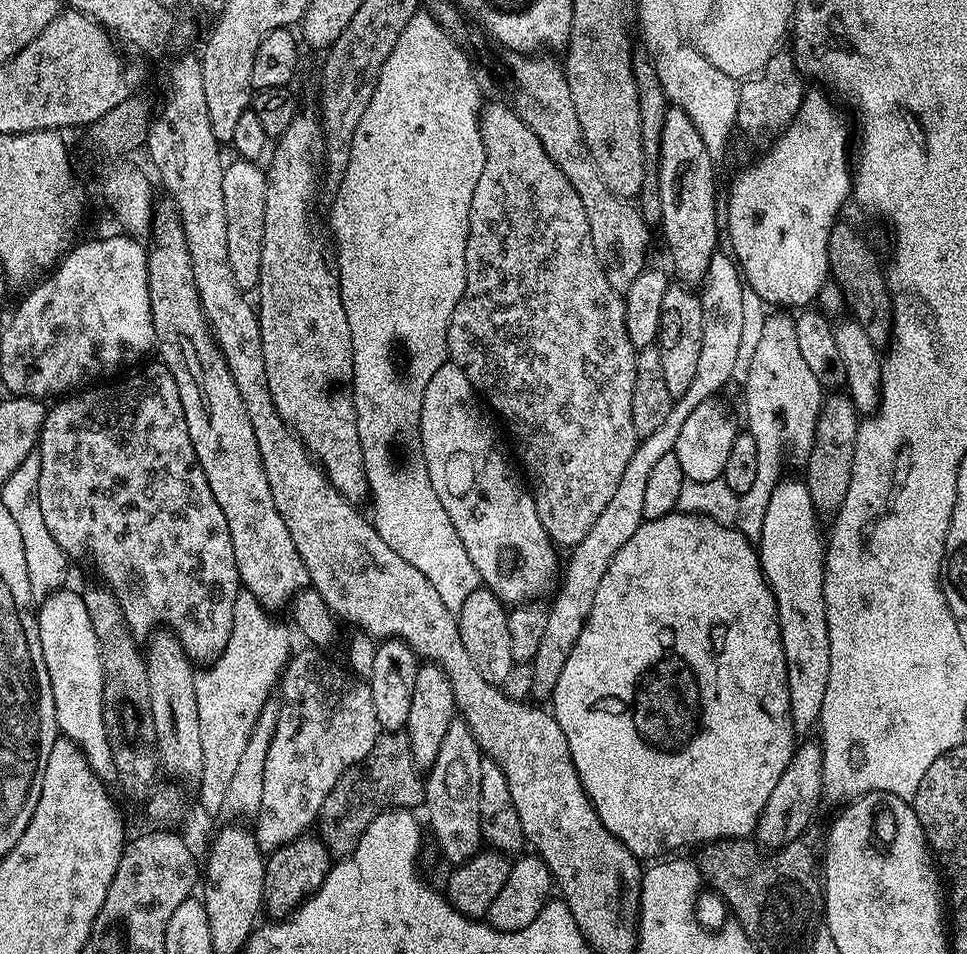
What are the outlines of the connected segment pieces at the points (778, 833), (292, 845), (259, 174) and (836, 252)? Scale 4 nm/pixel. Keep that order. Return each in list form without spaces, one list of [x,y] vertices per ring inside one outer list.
[[[815,739],[812,740],[806,741],[805,744],[803,741],[792,753],[786,770],[782,770],[782,778],[778,778],[770,798],[766,798],[766,806],[758,818],[754,833],[755,843],[761,849],[785,848],[790,842],[801,839],[812,820],[812,815],[820,808],[820,796],[825,795],[822,774],[824,749]]]
[[[305,834],[292,840],[286,846],[267,853],[264,861],[264,907],[273,921],[292,915],[317,888],[324,885],[324,879],[334,863],[334,857],[316,834]]]
[[[234,159],[224,170],[222,178],[222,198],[226,198],[226,222],[228,223],[228,261],[240,262],[248,270],[248,278],[259,277],[260,255],[264,241],[266,222],[266,182],[265,169],[255,160]]]
[[[838,220],[831,228],[828,265],[831,279],[845,294],[844,302],[851,310],[849,312],[851,317],[866,331],[873,346],[877,350],[883,349],[892,339],[894,300],[891,300],[893,297],[887,285],[887,277],[883,267],[880,268],[878,264],[877,256],[865,240],[844,220]]]

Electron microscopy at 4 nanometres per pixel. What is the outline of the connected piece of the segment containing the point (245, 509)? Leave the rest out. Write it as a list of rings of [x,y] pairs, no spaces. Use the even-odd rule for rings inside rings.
[[[164,198],[161,204],[159,201],[155,205],[151,236],[152,248],[150,244],[147,249],[148,289],[156,335],[155,351],[160,352],[159,363],[166,365],[170,374],[174,374],[174,382],[178,382],[178,398],[182,398],[182,414],[186,418],[186,430],[190,434],[194,454],[206,474],[206,482],[210,482],[210,490],[218,506],[222,506],[222,514],[226,514],[226,526],[230,526],[230,542],[234,546],[234,562],[241,585],[254,594],[254,598],[258,598],[263,608],[287,609],[293,596],[309,587],[306,562],[302,562],[302,554],[298,554],[298,546],[294,546],[294,538],[290,538],[290,530],[286,530],[286,522],[282,514],[278,514],[274,498],[270,498],[270,482],[266,482],[266,470],[262,470],[262,454],[258,454],[258,442],[254,442],[254,429],[246,415],[242,394],[238,394],[238,386],[230,374],[228,363],[204,316],[204,307],[194,286],[194,266],[190,262],[184,224],[171,199]]]

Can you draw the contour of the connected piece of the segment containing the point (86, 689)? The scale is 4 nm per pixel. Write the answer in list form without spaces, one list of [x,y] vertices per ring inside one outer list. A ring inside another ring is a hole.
[[[57,590],[44,597],[36,612],[36,625],[42,642],[42,658],[54,690],[56,726],[61,737],[72,740],[89,761],[105,759],[106,737],[102,714],[102,666],[96,635],[86,610],[83,595]]]

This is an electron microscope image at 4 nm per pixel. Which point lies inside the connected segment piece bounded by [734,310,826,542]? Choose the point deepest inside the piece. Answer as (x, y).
(782, 399)

